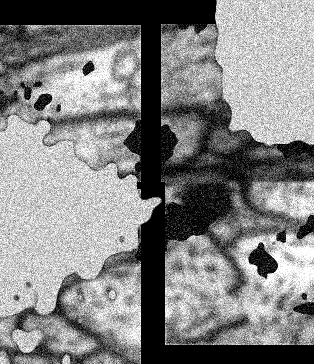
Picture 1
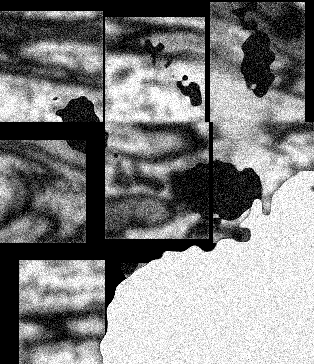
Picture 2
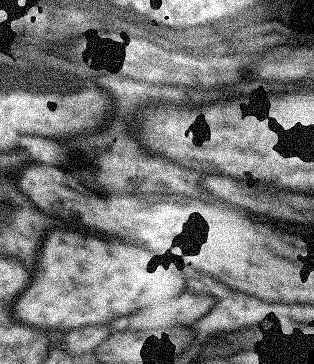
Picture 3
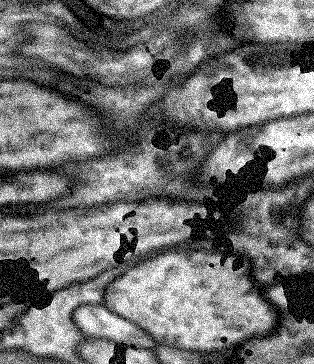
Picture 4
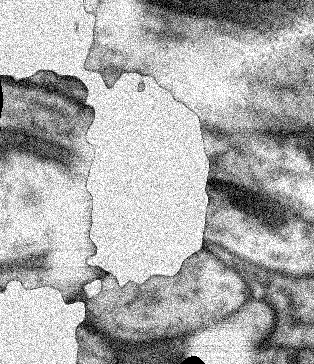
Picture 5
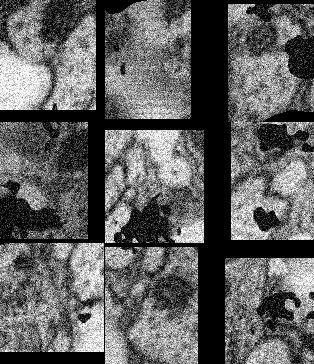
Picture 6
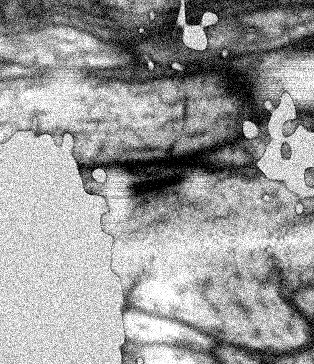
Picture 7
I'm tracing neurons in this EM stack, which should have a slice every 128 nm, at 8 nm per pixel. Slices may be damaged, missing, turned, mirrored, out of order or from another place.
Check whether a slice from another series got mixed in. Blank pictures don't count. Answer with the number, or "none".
6

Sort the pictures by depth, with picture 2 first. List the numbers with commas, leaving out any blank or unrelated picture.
2, 7, 3, 4, 1, 5

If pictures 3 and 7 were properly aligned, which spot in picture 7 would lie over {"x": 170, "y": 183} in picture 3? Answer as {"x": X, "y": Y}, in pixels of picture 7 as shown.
{"x": 161, "y": 175}

